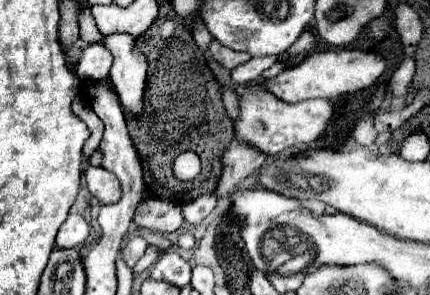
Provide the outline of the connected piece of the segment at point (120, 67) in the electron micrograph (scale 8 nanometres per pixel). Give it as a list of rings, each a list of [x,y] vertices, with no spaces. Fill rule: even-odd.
[[[128,33],[106,35],[102,45],[112,53],[114,63],[110,67],[110,83],[120,97],[124,109],[134,115],[142,113],[142,93],[146,83],[146,57],[136,49],[136,39]]]

